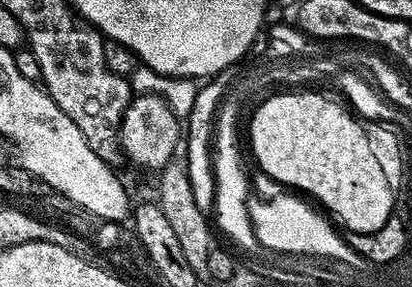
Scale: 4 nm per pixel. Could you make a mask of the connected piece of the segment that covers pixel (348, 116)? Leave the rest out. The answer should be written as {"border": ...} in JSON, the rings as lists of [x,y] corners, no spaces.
{"border":[[[276,94],[264,97],[251,118],[251,150],[259,166],[271,178],[312,194],[328,215],[336,214],[353,233],[377,232],[389,220],[395,202],[386,193],[379,166],[367,147],[367,140],[356,125],[356,116],[341,103],[323,94]]]}

